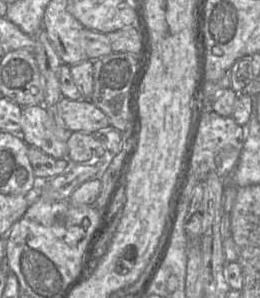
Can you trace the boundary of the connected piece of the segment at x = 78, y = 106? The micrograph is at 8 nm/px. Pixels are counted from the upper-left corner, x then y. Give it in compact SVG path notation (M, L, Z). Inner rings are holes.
M61 98L57 111L70 132L94 133L109 127L107 115L91 100Z

